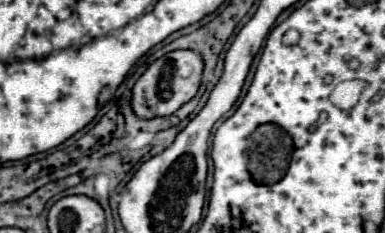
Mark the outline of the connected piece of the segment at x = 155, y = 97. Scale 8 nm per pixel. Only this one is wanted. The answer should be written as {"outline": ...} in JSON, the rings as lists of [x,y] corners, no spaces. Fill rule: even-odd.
{"outline":[[[180,49],[172,51],[160,59],[156,59],[144,75],[136,81],[132,89],[132,109],[138,117],[142,119],[152,119],[152,117],[168,117],[174,111],[178,111],[186,101],[190,101],[200,85],[202,77],[202,57],[190,49]]]}

